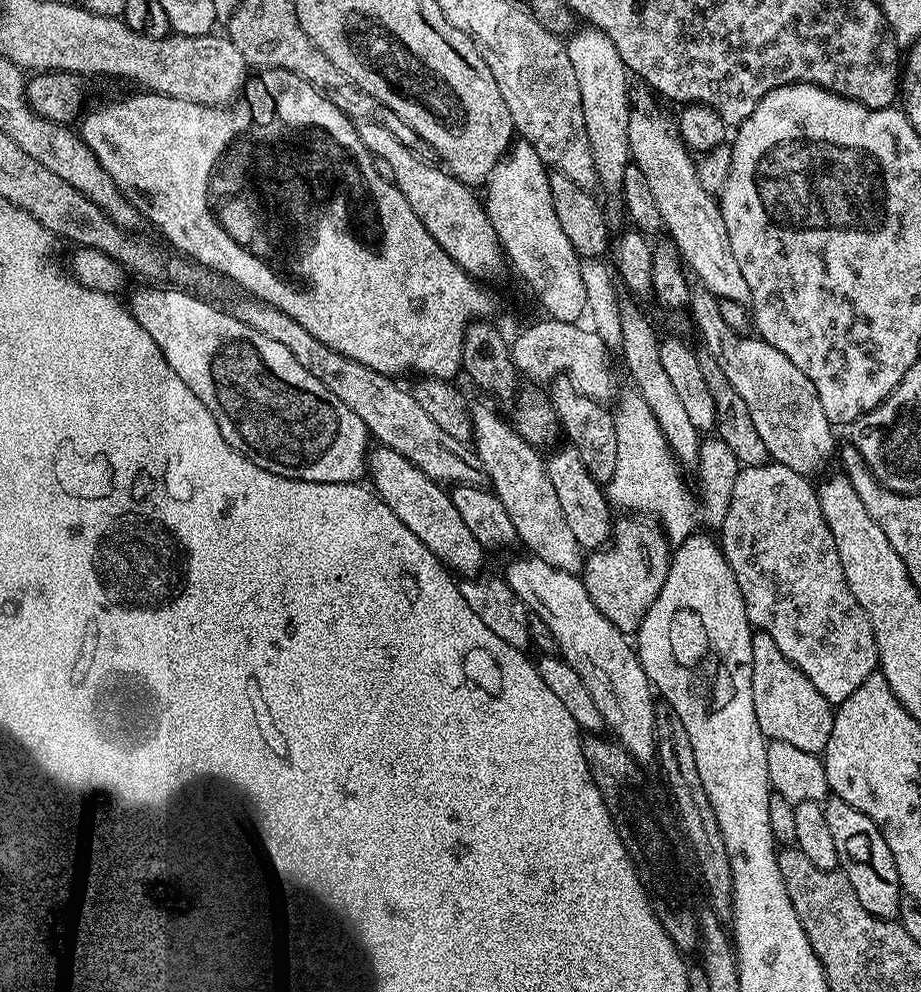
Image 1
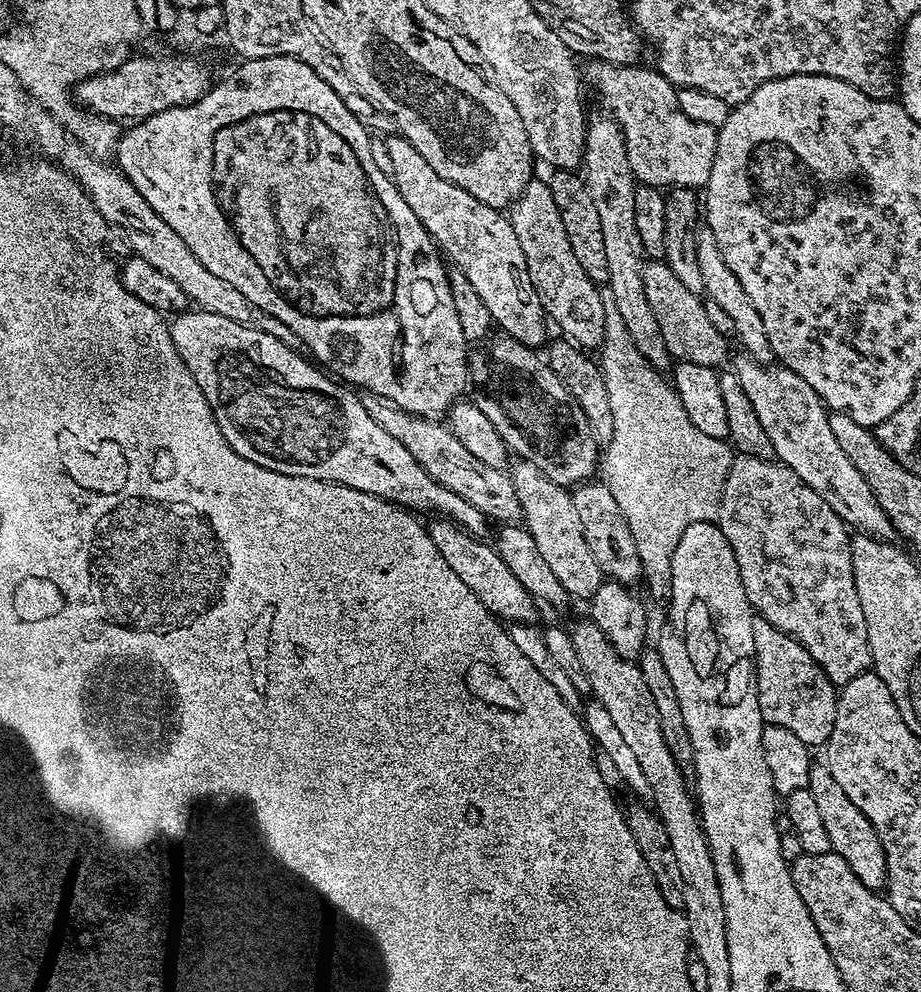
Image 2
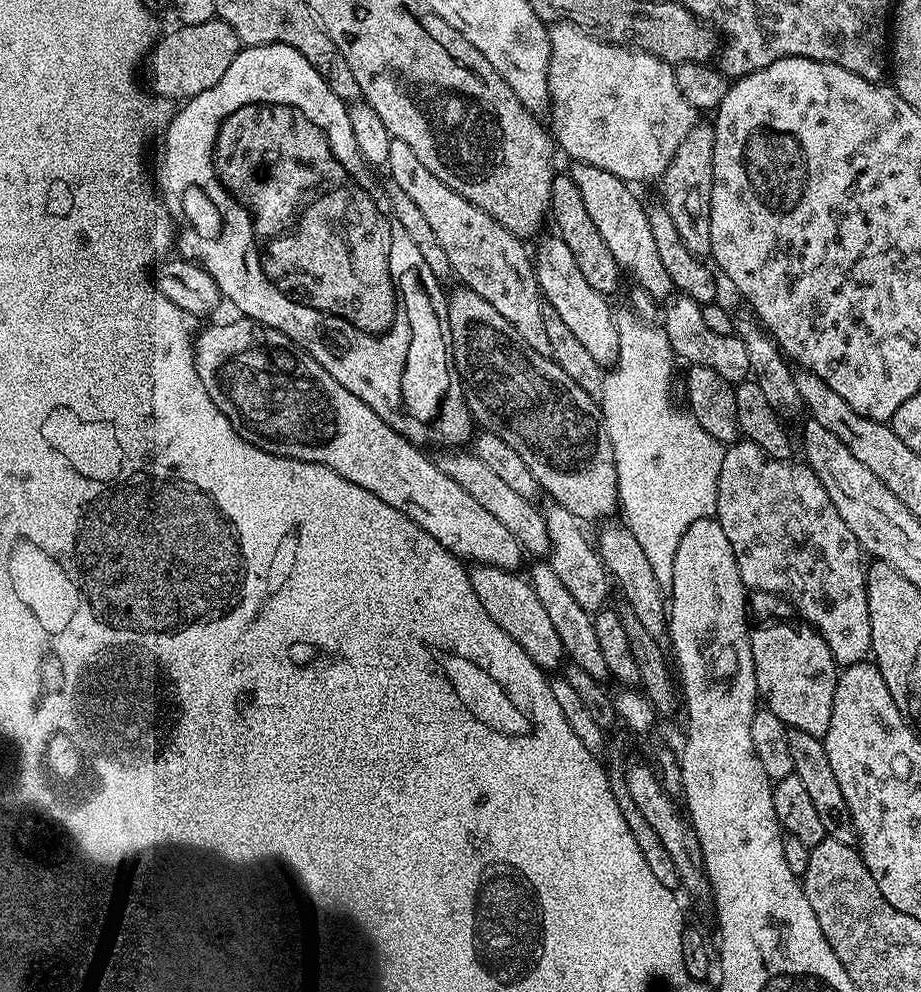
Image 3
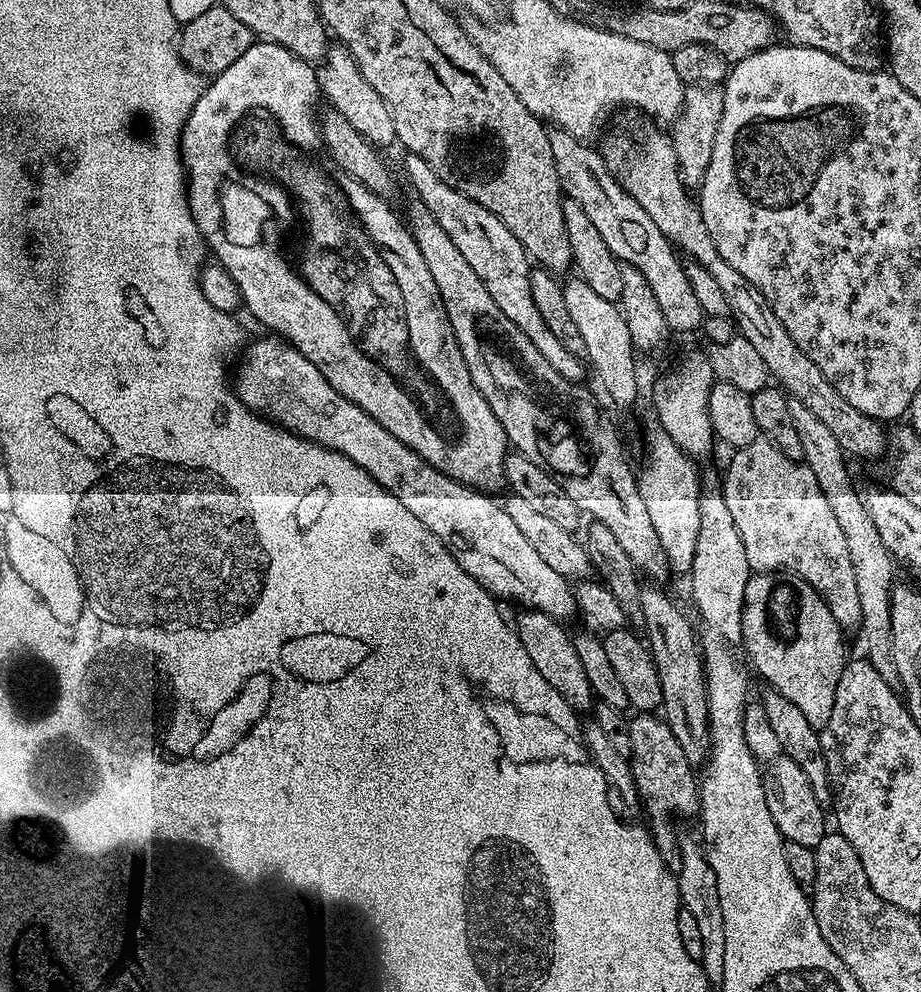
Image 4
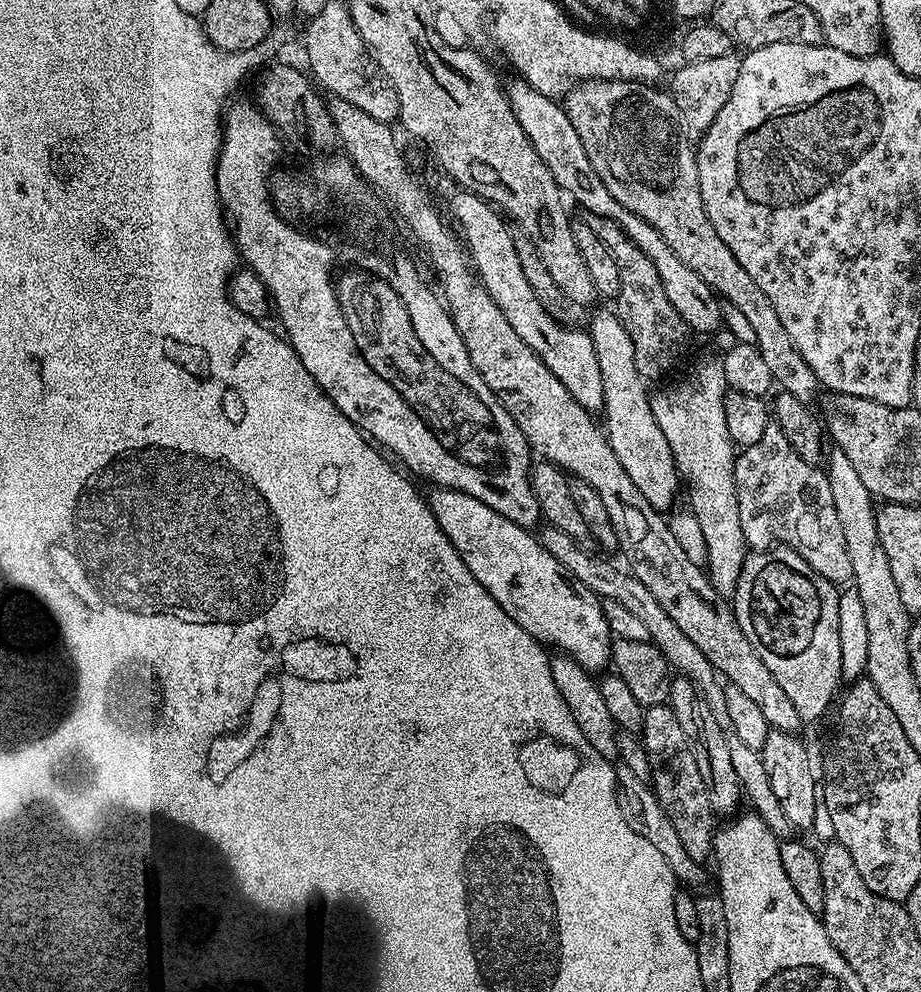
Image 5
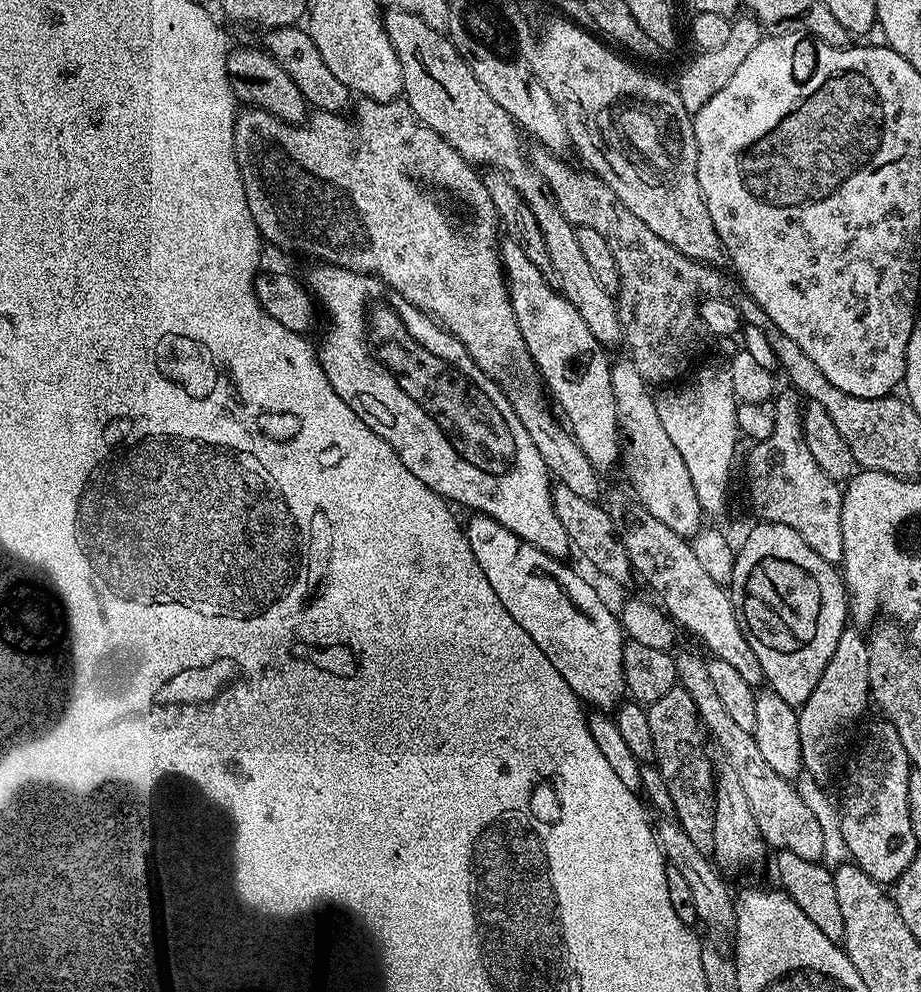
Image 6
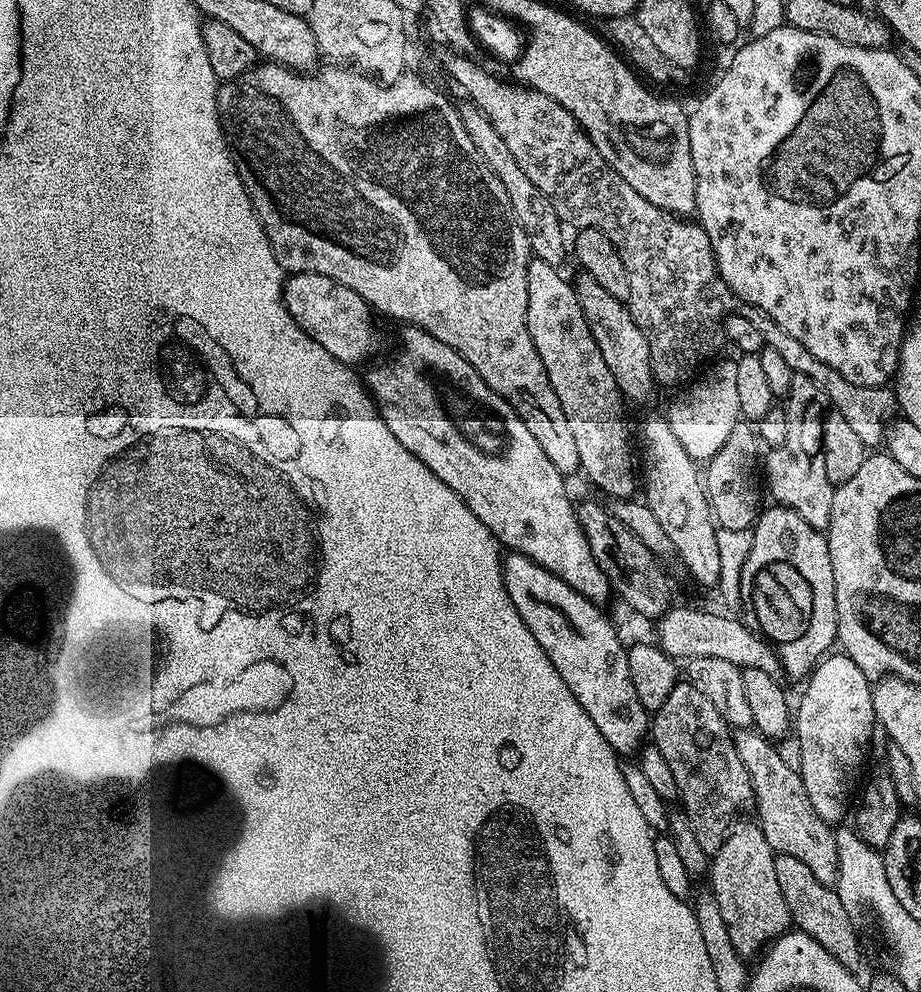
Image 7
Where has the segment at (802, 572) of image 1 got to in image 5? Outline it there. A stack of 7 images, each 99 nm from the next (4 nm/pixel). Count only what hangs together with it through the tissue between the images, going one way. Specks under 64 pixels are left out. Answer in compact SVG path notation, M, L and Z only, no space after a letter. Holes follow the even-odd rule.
M774 422L766 426L766 434L762 434L759 442L754 442L754 446L743 449L737 455L734 486L738 494L738 518L742 518L742 534L749 549L763 550L773 546L793 548L799 556L806 558L806 562L810 562L810 566L814 566L814 570L818 570L818 574L822 574L822 578L832 584L844 586L853 579L850 550L846 546L842 522L838 520L827 471L799 456L786 440L786 434L782 434Z

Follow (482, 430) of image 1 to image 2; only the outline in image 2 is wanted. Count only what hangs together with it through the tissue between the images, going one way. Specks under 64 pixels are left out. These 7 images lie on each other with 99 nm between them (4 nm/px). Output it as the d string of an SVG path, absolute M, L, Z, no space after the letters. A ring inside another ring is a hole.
M517 459L515 463L513 468L510 468L510 475L517 491L519 505L522 506L524 526L569 597L587 600L603 583L604 575L582 535L578 513L575 511L569 489L552 482L542 474L538 466L528 460Z

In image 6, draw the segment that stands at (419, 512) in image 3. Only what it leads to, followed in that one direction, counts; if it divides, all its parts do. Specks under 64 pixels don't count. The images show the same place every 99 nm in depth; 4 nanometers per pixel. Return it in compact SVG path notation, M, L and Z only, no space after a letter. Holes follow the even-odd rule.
M479 514L469 517L464 539L470 542L470 550L474 550L486 582L498 594L498 602L506 606L506 614L534 638L534 646L550 658L554 670L566 678L566 686L578 699L585 705L593 704L596 710L615 709L626 692L622 674L626 636L617 613L602 606L593 587L582 582L563 559L530 546L494 518Z

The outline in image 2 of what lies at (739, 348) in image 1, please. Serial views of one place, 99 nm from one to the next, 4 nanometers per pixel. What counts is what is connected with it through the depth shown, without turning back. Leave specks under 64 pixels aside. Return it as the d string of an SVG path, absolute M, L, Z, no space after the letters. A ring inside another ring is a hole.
M748 353L738 354L733 357L732 371L749 398L754 414L758 414L766 438L774 445L776 460L794 470L794 474L798 474L810 490L817 492L849 529L875 536L877 540L891 541L894 529L890 518L886 510L882 510L878 498L874 498L870 482L858 474L858 466L854 466L854 462L846 458L842 446L838 446L838 438L834 438L834 430L830 430L829 409L820 395L784 365L764 365Z

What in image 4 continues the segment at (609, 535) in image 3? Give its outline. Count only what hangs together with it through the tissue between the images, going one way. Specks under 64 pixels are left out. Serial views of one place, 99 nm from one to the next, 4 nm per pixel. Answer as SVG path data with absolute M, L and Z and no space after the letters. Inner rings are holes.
M644 586L640 590L642 602L643 635L662 682L662 718L674 730L674 738L686 750L686 758L693 766L700 766L708 759L710 737L708 734L708 695L704 681L704 662L698 632L684 612L663 592L660 586Z

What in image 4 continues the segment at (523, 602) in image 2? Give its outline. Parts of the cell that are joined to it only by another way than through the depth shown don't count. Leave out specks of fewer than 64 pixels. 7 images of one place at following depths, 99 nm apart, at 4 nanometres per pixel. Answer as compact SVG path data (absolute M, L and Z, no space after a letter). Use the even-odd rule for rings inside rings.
M521 611L521 616L514 620L514 627L522 646L526 646L526 654L530 654L530 662L538 669L538 674L562 694L573 712L577 714L591 713L594 707L594 697L590 681L582 667L582 661L578 659L578 650L574 650L574 636L567 632L565 625L545 612Z

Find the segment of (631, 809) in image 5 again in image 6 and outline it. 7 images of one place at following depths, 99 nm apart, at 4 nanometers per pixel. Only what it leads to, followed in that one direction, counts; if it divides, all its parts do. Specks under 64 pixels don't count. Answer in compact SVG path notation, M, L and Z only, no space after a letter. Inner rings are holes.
M661 819L655 825L656 843L660 845L668 868L678 870L682 874L686 886L690 886L690 898L694 898L694 910L697 921L716 932L731 933L736 926L736 905L734 903L733 889L728 889L728 884L723 880L721 869L702 850L694 847L694 842L686 838L686 830L682 830L675 819Z

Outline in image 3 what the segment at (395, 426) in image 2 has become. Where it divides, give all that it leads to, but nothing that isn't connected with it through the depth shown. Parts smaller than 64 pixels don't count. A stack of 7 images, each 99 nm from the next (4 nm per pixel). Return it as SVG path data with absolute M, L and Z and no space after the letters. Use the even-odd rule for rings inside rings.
M444 450L440 454L441 456L435 457L435 462L442 474L454 478L454 482L458 482L458 486L462 486L462 490L466 490L466 494L474 498L474 502L482 505L489 514L494 514L494 518L498 518L498 522L502 522L502 526L506 526L506 530L510 530L510 534L518 538L520 547L529 557L544 558L551 553L552 544L545 513L540 508L536 509L537 505L533 501L522 498L522 494L516 493L507 482L494 475L482 462L482 458L476 456L475 451Z

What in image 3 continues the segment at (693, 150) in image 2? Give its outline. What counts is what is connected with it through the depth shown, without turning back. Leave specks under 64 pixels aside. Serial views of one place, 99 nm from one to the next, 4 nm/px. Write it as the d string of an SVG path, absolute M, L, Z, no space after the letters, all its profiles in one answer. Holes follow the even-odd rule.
M567 22L553 23L548 37L552 43L552 57L550 58L550 70L548 71L550 113L552 112L550 130L554 135L555 143L559 145L562 152L569 156L569 161L601 168L602 171L609 172L611 176L617 176L619 180L625 182L633 182L632 180L659 181L663 177L664 171L670 166L678 146L682 146L682 142L688 137L690 130L697 127L698 124L698 120L696 120L696 116L698 117L697 109L692 108L690 102L686 102L686 98L682 98L682 90L678 90L678 82L676 81L673 65L666 63L665 60L659 60L657 56L652 56L649 52L633 50L628 46L609 44L607 40L602 40L599 36L585 32L577 24Z

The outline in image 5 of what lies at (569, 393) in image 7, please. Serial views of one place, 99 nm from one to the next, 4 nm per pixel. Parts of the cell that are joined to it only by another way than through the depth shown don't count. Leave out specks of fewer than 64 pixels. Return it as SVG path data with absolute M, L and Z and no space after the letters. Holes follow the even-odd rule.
M444 182L440 196L448 200L453 218L460 223L459 235L475 275L479 277L490 298L494 298L498 310L506 314L506 322L510 322L518 338L522 338L522 342L526 342L526 346L530 346L530 350L534 350L534 354L546 362L550 374L554 374L554 378L558 378L558 382L570 390L578 406L587 408L593 414L599 413L604 407L604 395L602 370L598 370L598 354L594 354L594 342L587 331L554 322L554 318L542 310L542 302L534 298L534 290L530 290L530 282L526 282L526 274L522 274L518 254L514 254L513 229L504 225L505 217L481 196L467 190L458 190L457 185L451 182Z

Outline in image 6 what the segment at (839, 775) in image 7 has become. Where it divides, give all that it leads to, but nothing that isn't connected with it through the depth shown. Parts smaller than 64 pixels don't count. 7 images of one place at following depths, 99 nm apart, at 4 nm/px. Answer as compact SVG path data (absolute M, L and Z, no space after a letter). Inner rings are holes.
M852 626L845 627L844 633L838 638L838 650L834 650L834 658L830 658L826 670L822 670L822 678L818 678L818 686L814 686L814 694L810 694L808 701L798 708L804 768L815 774L827 770L840 735L863 714L864 707L870 704L868 640L860 632L863 631Z

